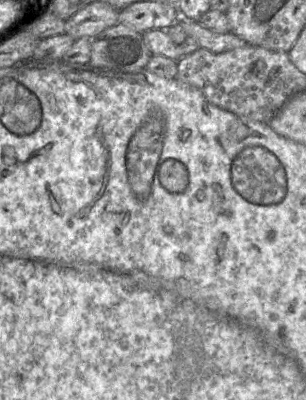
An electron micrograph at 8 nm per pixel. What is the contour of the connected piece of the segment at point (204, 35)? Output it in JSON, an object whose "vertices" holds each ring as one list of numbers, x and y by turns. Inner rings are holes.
{"vertices":[[181,16,175,23,180,23,187,36,196,39,200,47,204,47,215,53,223,53,250,45,233,32,216,33,203,27,198,21,187,17]]}

